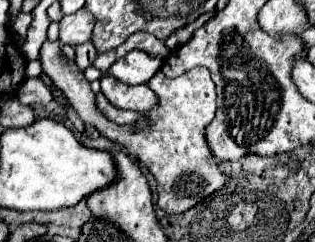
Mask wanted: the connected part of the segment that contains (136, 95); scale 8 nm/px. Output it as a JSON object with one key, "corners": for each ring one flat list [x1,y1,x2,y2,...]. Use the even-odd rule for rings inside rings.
{"corners":[[104,75,100,83,102,83,102,93,106,95,106,99,118,109,148,113,158,103,156,93,148,85,128,85,114,79,112,75]]}

